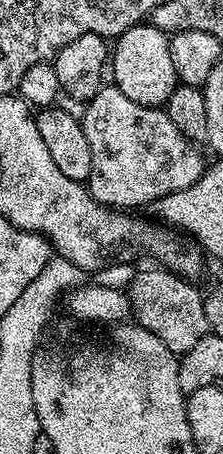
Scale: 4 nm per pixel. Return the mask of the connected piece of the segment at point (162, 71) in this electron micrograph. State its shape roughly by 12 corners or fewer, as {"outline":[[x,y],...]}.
{"outline":[[131,27],[109,75],[137,105],[162,108],[179,83],[168,32]]}

